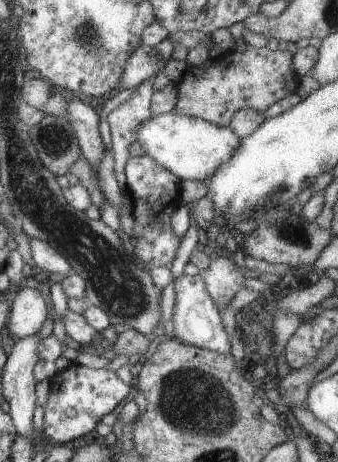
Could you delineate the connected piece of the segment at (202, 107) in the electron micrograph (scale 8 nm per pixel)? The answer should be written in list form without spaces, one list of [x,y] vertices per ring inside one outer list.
[[[246,46],[243,53],[222,52],[210,68],[188,64],[183,79],[177,83],[177,99],[173,112],[226,126],[232,115],[242,107],[263,111],[272,103],[294,93],[298,75],[291,67],[292,55],[267,47]]]

